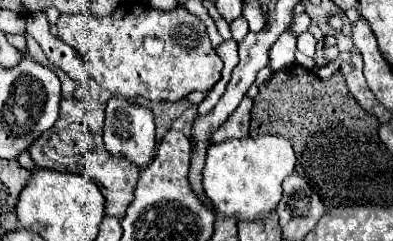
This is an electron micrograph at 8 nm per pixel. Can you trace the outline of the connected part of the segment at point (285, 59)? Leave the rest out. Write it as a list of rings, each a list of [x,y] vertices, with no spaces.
[[[288,23],[286,27],[286,33],[280,35],[278,43],[272,45],[272,51],[270,51],[270,69],[272,71],[280,71],[288,65],[292,65],[296,61],[294,53],[296,53],[296,35],[292,35],[292,23]]]

